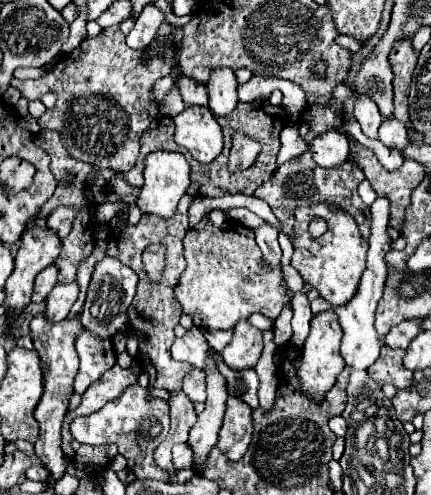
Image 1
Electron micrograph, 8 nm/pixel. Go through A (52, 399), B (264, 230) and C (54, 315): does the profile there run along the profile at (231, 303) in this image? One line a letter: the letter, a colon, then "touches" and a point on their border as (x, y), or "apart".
A: apart
B: touches (262, 253)
C: apart

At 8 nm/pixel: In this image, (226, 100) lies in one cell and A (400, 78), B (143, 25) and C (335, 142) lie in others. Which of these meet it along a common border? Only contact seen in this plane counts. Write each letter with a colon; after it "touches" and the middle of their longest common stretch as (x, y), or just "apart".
A: apart
B: apart
C: apart

